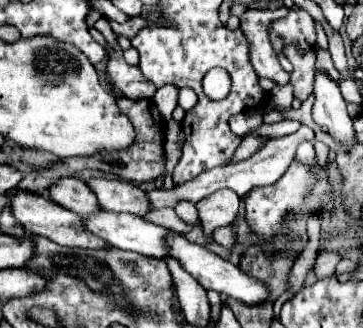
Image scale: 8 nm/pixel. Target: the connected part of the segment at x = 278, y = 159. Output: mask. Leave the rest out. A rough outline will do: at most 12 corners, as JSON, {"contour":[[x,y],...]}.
{"contour":[[314,131],[270,139],[252,157],[168,189],[146,191],[152,209],[198,203],[218,189],[240,197],[274,185]]}

